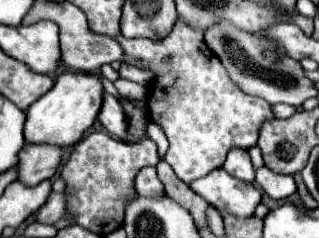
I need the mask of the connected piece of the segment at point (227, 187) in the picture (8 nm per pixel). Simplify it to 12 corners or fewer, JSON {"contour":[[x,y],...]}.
{"contour":[[215,169],[189,183],[223,217],[251,217],[261,191]]}

